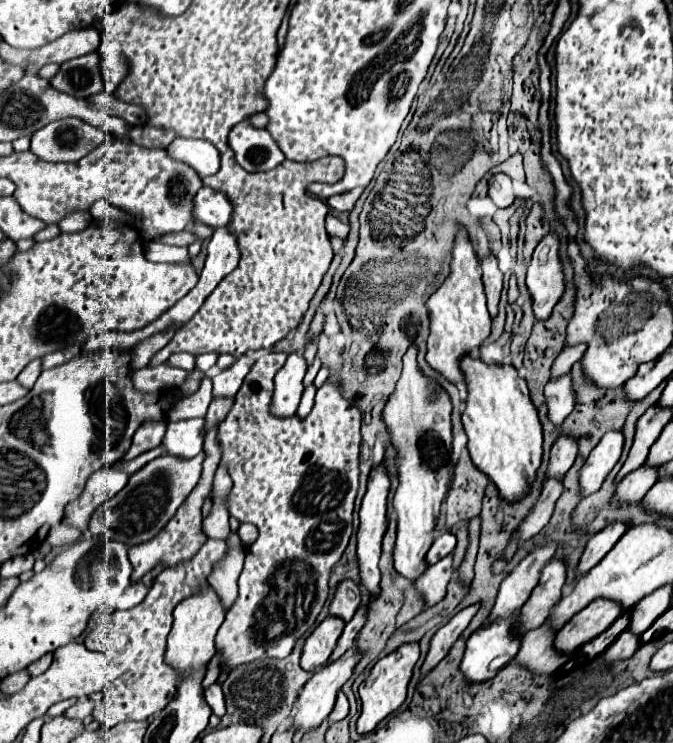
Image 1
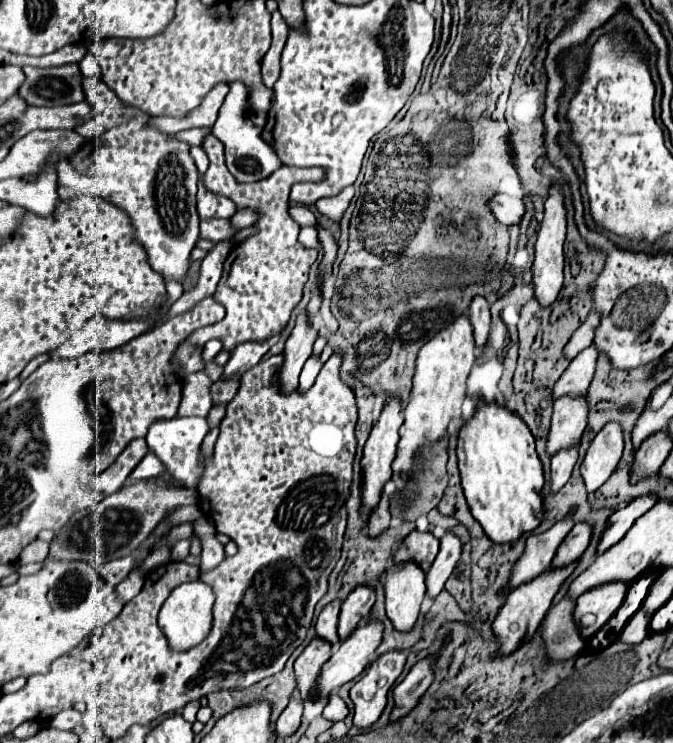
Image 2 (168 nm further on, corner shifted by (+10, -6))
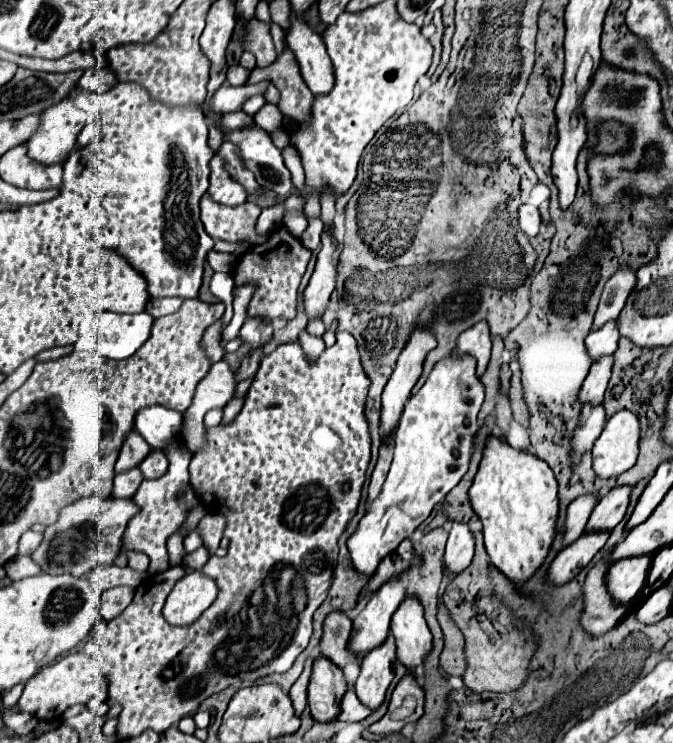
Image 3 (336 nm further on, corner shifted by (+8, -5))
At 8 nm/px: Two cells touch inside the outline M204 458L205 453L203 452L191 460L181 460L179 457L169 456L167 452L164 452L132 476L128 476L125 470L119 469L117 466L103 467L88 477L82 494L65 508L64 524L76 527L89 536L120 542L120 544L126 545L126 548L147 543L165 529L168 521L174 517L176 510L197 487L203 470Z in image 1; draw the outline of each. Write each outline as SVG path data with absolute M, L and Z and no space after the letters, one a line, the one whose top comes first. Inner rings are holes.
M167 452L150 461L143 469L129 476L126 487L115 497L104 501L89 517L86 535L114 540L126 545L140 545L157 537L165 529L176 510L197 487L203 470L205 453L201 452L191 460L169 456Z
M106 466L88 477L82 494L65 508L64 524L87 532L89 517L104 501L115 497L128 484L129 476L117 466Z

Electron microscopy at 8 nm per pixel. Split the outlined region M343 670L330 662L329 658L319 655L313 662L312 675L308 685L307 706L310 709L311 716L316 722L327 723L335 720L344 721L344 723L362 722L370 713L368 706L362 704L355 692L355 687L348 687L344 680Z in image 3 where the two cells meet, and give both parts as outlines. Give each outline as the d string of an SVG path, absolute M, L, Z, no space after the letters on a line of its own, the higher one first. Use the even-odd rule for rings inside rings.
M319 655L313 662L308 685L307 706L316 722L334 722L340 715L341 699L347 692L343 670Z
M348 687L341 699L340 715L337 720L344 721L344 723L362 722L367 716L370 716L371 712L373 711L358 699L355 687Z

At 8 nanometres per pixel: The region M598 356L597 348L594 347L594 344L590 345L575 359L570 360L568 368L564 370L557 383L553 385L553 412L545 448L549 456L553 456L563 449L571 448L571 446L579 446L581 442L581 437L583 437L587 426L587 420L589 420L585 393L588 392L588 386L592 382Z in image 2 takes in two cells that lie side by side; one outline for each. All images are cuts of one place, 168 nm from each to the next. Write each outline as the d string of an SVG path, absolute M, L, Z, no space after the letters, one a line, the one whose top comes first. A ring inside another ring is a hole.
M594 344L584 349L581 354L570 360L568 368L553 385L553 400L562 396L583 395L588 392L599 356Z
M583 395L562 396L555 399L551 427L546 442L549 456L571 446L579 446L589 420L589 410Z

